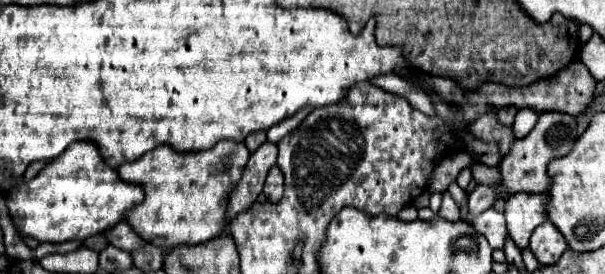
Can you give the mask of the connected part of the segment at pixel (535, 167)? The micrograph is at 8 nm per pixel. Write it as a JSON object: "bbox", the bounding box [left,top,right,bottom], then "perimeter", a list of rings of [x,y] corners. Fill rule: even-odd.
{"bbox":[469,112,577,214],"perimeter":[[[543,112],[535,124],[535,128],[521,140],[515,142],[511,148],[511,154],[501,160],[499,164],[499,174],[501,174],[501,184],[499,186],[487,186],[487,184],[477,184],[477,188],[469,196],[469,214],[481,214],[489,208],[495,206],[497,200],[513,196],[517,192],[545,192],[549,186],[549,176],[547,176],[547,164],[553,158],[565,156],[577,140],[577,130],[575,130],[575,118],[569,114],[559,114],[559,112]]]}

